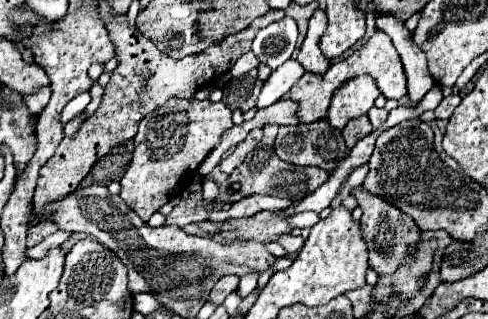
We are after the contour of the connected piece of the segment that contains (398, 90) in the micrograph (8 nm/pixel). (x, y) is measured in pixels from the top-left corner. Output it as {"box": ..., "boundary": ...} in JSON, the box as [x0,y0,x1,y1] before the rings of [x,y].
{"box":[289,30,405,124],"boundary":[[[375,30],[375,34],[357,52],[353,52],[351,56],[335,62],[325,74],[305,72],[303,78],[297,84],[293,84],[293,88],[289,92],[289,98],[299,104],[299,110],[297,110],[299,122],[301,124],[311,124],[311,122],[317,122],[317,120],[325,118],[333,94],[345,82],[349,82],[349,80],[353,80],[357,76],[363,76],[363,74],[371,76],[375,80],[377,88],[381,90],[381,94],[385,98],[399,100],[401,96],[405,96],[405,72],[403,72],[401,60],[397,58],[397,50],[393,50],[393,42],[389,42],[389,36],[385,32],[381,32],[381,30]]]}

